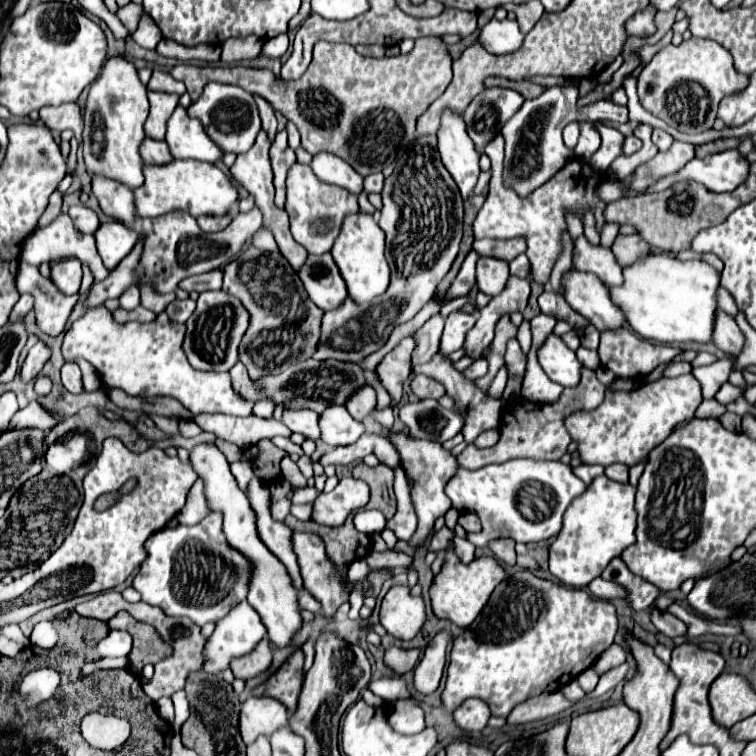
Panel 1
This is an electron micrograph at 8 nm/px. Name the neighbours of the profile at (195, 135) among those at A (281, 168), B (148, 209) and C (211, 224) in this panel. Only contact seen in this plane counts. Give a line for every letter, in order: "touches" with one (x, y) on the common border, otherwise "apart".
A: apart
B: touches (195, 159)
C: apart

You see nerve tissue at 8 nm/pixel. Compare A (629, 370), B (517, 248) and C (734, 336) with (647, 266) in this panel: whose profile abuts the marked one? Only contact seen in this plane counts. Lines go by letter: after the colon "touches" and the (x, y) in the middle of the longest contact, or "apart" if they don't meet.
A: touches (651, 340)
B: apart
C: touches (714, 327)

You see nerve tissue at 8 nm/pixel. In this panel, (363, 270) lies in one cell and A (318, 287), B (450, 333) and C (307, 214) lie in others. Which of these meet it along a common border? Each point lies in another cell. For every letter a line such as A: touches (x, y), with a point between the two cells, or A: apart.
A: touches (340, 273)
B: apart
C: touches (340, 229)

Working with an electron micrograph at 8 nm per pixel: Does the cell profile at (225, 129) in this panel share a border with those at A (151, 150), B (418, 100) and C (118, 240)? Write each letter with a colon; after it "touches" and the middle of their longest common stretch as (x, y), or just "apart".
A: apart
B: touches (223, 83)
C: apart

